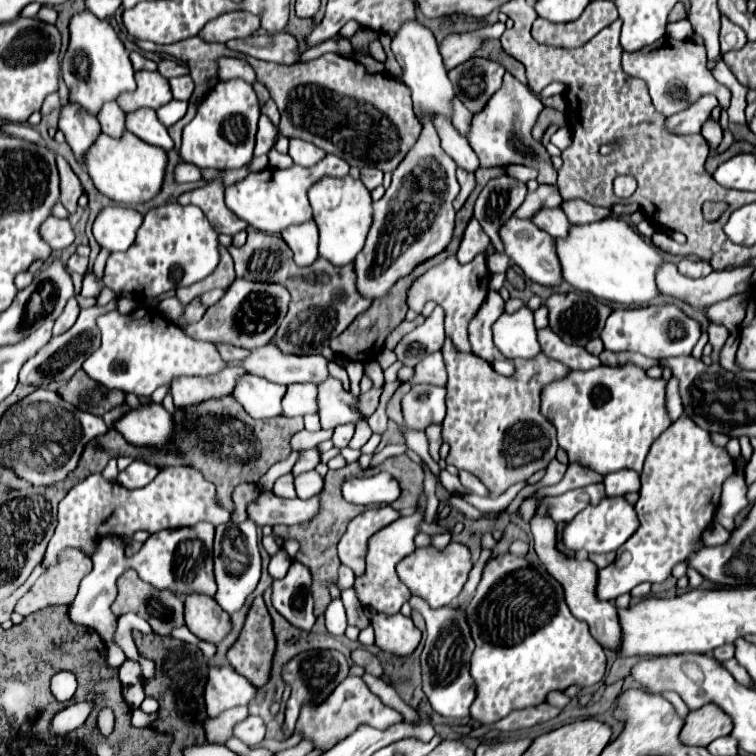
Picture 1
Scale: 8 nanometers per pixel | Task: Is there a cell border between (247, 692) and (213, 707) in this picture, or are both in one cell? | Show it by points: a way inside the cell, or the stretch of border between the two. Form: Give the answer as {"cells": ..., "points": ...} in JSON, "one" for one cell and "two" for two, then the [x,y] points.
{"cells":"one","points":[[229,695]]}

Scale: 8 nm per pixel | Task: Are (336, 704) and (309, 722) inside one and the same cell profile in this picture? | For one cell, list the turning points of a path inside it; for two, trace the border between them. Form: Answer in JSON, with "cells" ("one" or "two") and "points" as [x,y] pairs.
{"cells":"one","points":[[321,715]]}

